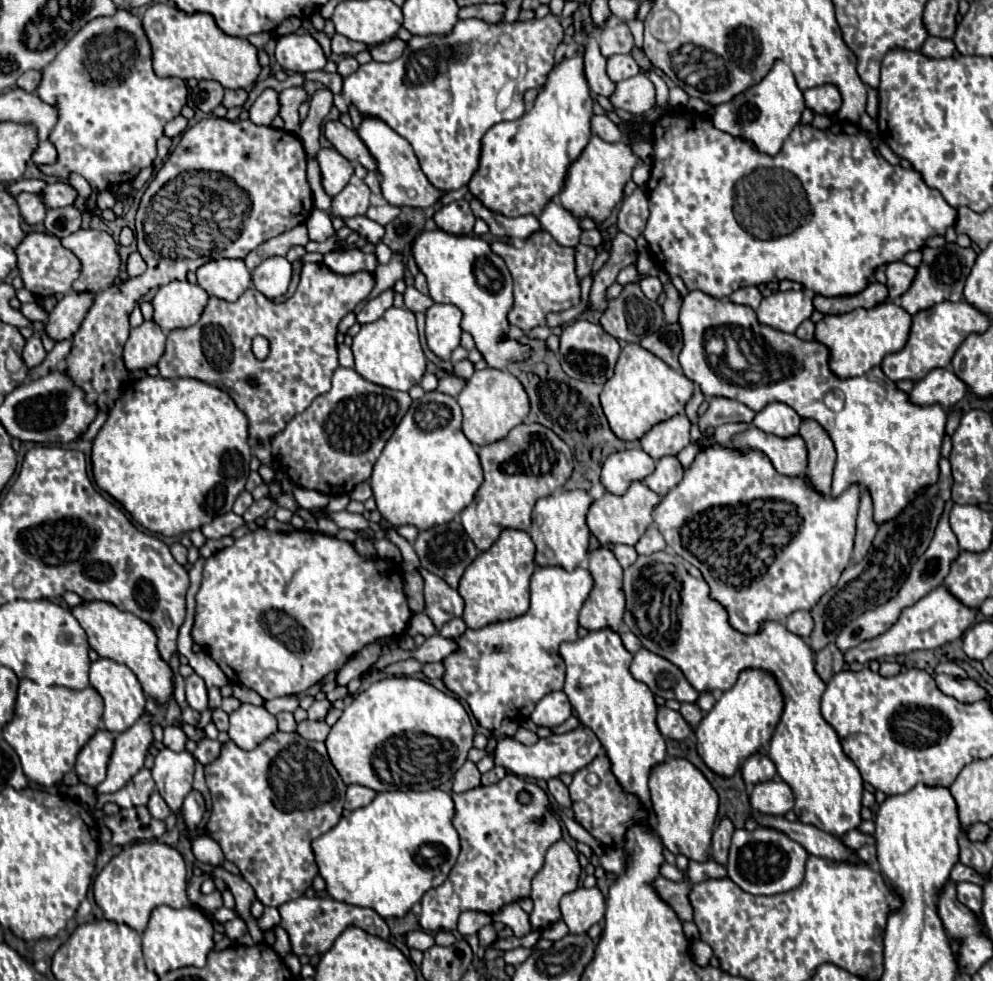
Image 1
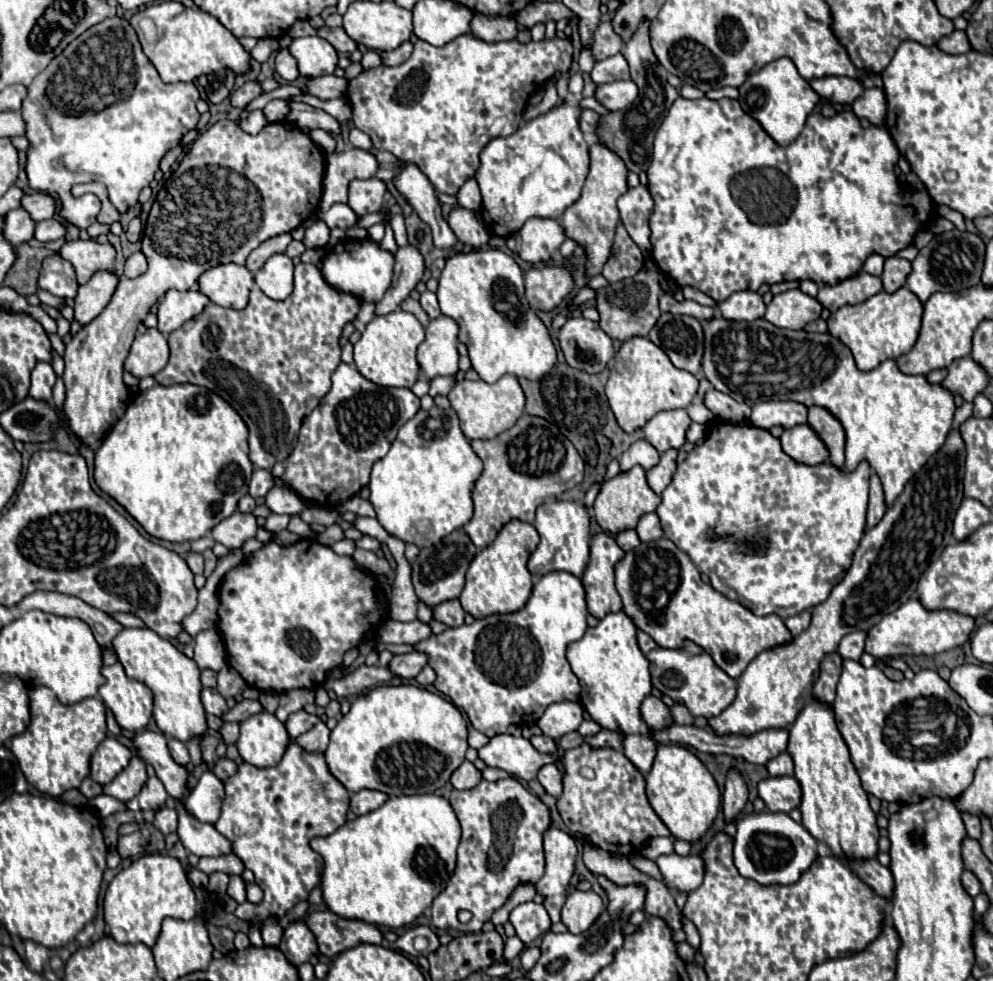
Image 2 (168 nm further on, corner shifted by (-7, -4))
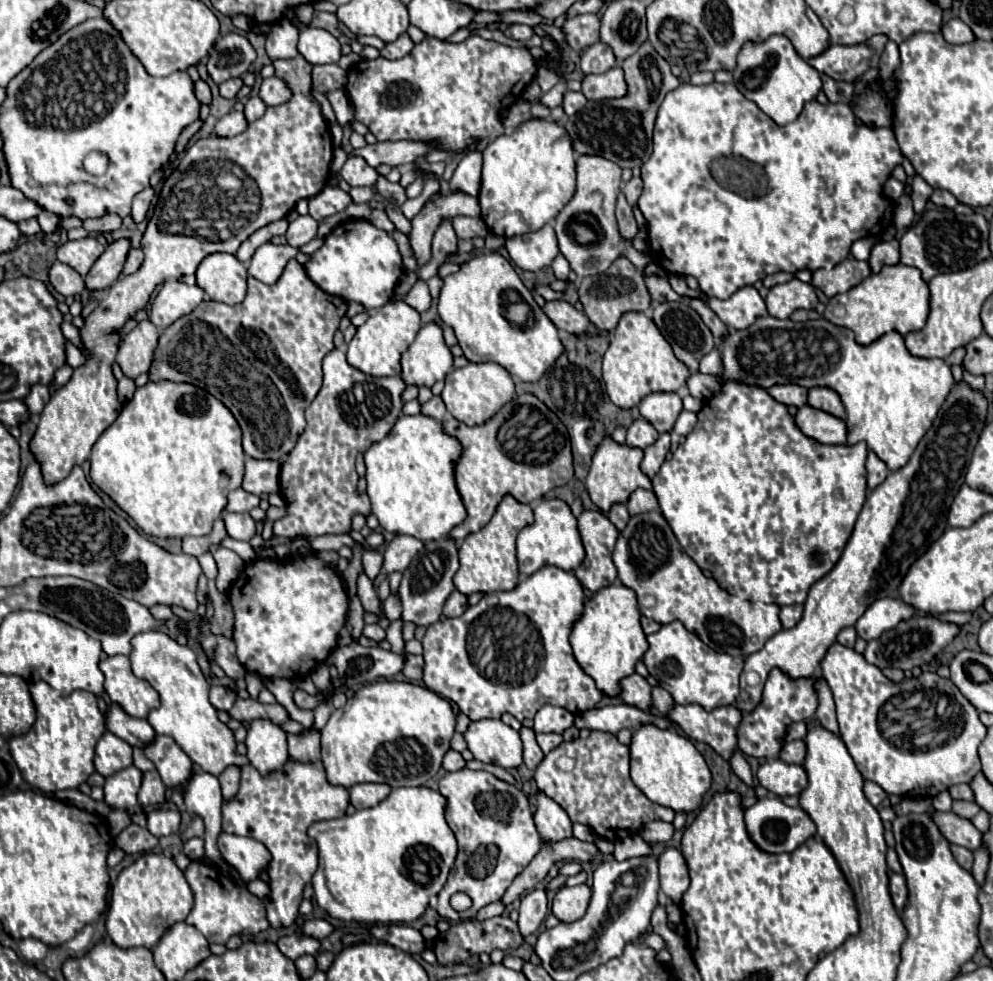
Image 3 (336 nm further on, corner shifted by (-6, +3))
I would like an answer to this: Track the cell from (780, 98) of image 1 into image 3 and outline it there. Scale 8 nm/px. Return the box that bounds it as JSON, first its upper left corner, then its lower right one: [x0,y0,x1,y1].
[732,35,822,125]

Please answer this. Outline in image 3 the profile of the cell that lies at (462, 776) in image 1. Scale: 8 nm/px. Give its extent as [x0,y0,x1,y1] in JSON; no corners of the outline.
[442,751,466,771]

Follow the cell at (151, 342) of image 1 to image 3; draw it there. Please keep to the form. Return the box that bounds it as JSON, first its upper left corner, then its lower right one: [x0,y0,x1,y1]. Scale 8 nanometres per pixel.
[116,319,158,379]

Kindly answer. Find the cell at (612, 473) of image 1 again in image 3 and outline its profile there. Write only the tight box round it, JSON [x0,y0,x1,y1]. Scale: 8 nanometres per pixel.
[626,419,658,449]

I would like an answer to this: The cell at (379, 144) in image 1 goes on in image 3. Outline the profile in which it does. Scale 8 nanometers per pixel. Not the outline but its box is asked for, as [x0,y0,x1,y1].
[418,221,458,281]

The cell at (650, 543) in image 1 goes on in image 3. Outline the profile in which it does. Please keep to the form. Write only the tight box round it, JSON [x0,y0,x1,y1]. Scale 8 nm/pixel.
[628,489,658,515]

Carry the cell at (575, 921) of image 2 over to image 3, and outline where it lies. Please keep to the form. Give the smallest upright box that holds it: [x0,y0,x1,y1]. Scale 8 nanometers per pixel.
[552,885,590,923]

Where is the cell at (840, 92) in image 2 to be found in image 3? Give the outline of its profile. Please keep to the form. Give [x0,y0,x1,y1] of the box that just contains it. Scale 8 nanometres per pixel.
[808,35,888,81]

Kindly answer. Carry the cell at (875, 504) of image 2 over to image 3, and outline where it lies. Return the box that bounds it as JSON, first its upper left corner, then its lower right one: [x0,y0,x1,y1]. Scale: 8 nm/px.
[866,451,890,489]

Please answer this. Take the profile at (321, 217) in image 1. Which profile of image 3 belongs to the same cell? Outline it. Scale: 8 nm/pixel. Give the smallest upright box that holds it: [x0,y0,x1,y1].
[284,215,318,247]

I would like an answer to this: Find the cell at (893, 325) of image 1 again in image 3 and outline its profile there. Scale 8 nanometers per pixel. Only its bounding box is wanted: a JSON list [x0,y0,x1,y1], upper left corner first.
[824,265,930,345]

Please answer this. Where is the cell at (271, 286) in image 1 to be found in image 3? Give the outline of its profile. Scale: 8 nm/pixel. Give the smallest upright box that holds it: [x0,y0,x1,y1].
[248,243,298,283]

